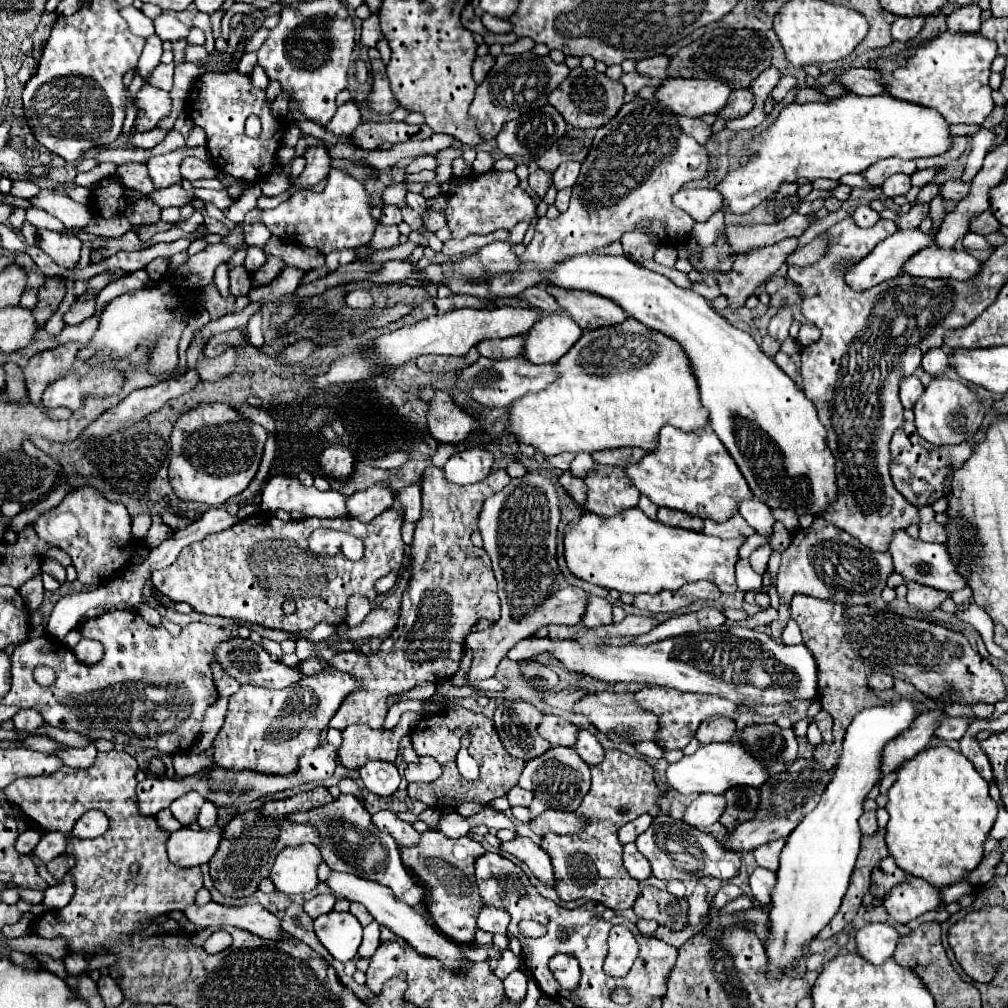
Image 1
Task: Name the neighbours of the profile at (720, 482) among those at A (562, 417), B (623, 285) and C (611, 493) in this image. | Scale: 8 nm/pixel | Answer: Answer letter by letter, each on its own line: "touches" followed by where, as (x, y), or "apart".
A: touches (674, 427)
B: touches (732, 458)
C: touches (630, 481)

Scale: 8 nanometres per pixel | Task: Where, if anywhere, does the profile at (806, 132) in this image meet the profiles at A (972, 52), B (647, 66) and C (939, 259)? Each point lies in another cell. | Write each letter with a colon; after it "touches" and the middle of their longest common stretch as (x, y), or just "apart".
A: touches (921, 105)
B: apart
C: apart

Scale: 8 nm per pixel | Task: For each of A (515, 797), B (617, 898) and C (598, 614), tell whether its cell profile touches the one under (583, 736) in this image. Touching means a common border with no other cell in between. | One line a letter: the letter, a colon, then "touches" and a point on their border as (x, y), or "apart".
A: apart
B: touches (600, 760)
C: apart

